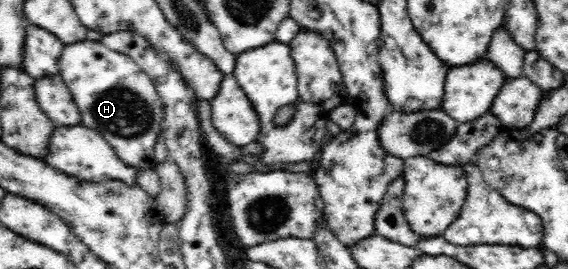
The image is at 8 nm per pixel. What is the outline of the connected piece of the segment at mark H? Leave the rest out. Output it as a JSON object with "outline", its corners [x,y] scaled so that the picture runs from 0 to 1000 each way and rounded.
{"outline":[[[150,145],[113,167],[104,271],[143,420],[141,465],[171,487],[218,610],[275,625],[271,546],[285,487],[287,383],[266,286],[229,208]]]}

